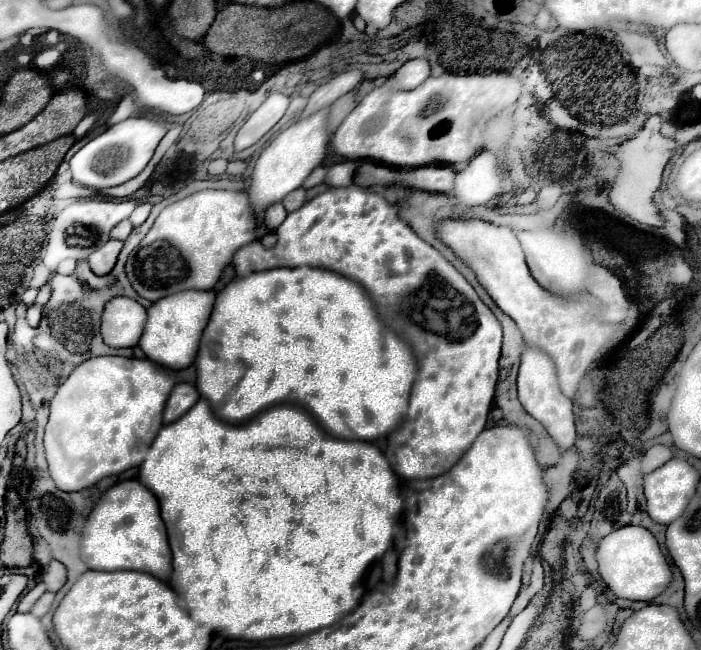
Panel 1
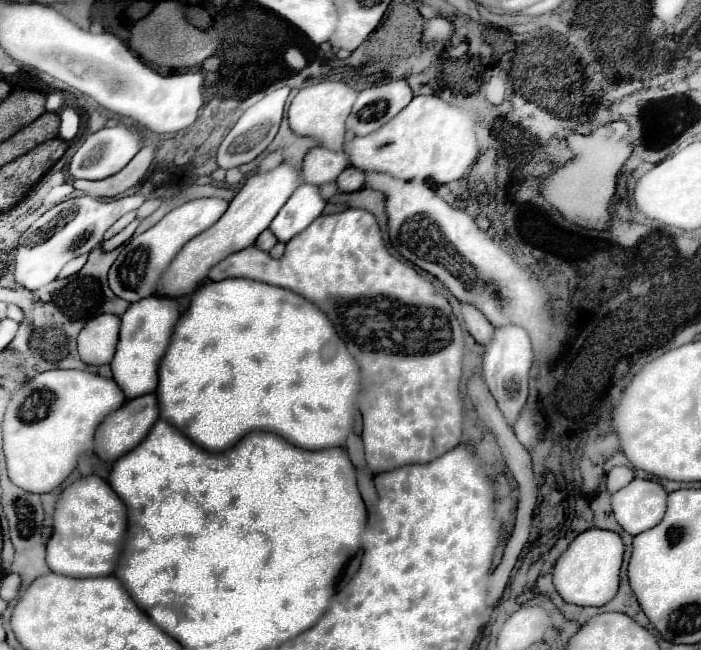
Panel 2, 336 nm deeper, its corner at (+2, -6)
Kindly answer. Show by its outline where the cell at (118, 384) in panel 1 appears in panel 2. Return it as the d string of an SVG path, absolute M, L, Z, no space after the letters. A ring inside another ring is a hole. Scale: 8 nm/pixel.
M56 369L44 371L30 379L10 401L4 417L4 453L8 475L14 485L22 487L30 493L50 493L74 471L78 463L78 455L94 449L94 431L98 423L114 411L114 407L122 407L126 397L118 391L118 383L114 379L100 377L98 373L80 371L80 369Z

